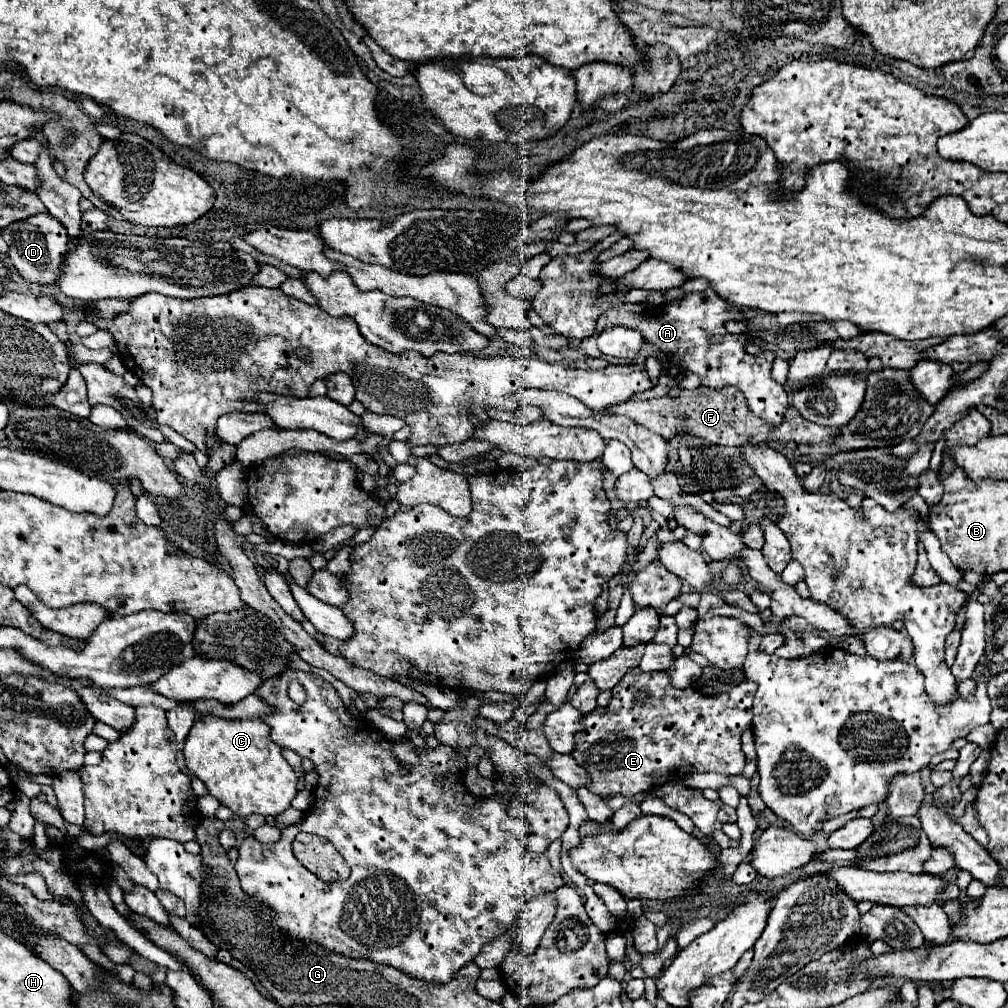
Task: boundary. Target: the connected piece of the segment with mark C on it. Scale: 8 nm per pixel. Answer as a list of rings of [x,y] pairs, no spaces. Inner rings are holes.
[[[208,713],[198,715],[184,741],[184,757],[188,771],[194,773],[200,781],[204,781],[210,795],[214,795],[222,805],[230,807],[238,817],[248,817],[250,813],[258,813],[264,817],[278,815],[290,807],[290,801],[298,793],[298,777],[288,765],[288,761],[282,757],[282,747],[278,747],[270,739],[270,727],[262,719],[222,719]]]

